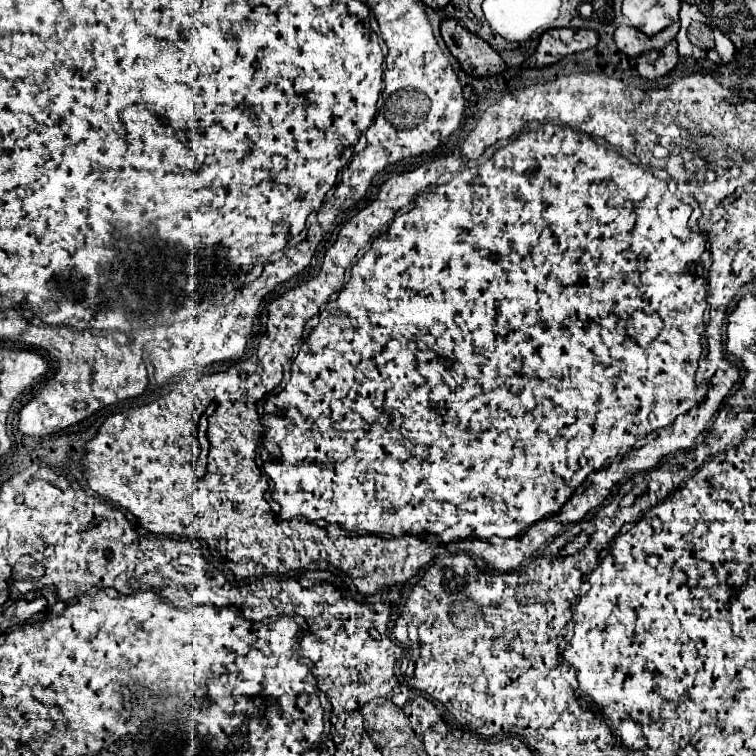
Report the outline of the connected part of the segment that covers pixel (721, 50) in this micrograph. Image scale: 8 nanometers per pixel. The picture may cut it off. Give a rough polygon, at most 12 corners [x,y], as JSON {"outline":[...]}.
{"outline":[[711,23],[714,50],[722,62],[732,62],[736,48],[732,41]]}

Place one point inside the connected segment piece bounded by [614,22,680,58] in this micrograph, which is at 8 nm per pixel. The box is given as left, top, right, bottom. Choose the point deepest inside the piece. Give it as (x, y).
(632, 42)

